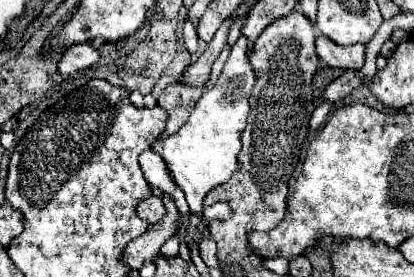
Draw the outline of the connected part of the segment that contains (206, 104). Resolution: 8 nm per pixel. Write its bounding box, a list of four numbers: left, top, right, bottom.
[153,37,257,233]

